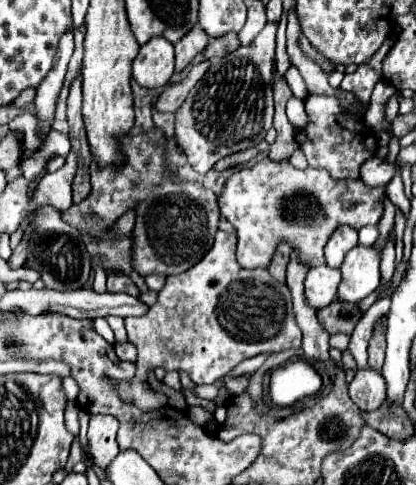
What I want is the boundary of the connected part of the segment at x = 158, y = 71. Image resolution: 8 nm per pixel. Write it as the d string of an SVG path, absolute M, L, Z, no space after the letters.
M153 37L133 61L133 79L145 89L165 87L173 75L173 65L173 45L163 37Z

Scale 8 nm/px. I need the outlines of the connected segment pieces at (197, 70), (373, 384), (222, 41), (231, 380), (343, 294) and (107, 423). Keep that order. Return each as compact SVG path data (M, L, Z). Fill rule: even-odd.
M203 61L203 63L195 65L195 67L191 69L191 73L189 73L187 79L183 79L183 81L177 83L177 85L167 85L165 91L159 95L159 99L157 99L157 103L155 103L153 107L155 107L157 111L161 111L161 113L175 113L175 111L183 105L187 93L195 87L195 83L203 77L203 73L205 73L207 69L209 69L209 61Z
M361 369L349 383L349 397L361 411L375 411L387 399L383 375L371 369Z
M227 33L227 35L219 37L219 39L213 39L213 41L207 45L207 49L203 51L203 55L205 55L205 59L225 57L225 55L229 55L231 51L235 51L239 45L241 45L241 43L239 43L237 33Z
M239 375L239 377L225 377L223 385L225 389L235 397L235 395L241 395L245 389L247 389L247 383L249 383L249 375Z
M353 247L341 265L343 281L339 285L339 299L359 303L373 293L381 281L379 261L381 253L375 247Z
M91 415L89 419L89 433L87 441L91 445L91 455L95 465L105 469L115 455L119 455L119 447L115 441L119 429L119 421L111 415Z

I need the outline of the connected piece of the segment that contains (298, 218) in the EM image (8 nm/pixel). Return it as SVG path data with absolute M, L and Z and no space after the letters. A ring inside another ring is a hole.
M263 159L255 163L253 167L241 169L233 173L227 183L223 193L217 197L221 215L235 227L239 235L239 245L237 245L237 261L247 267L267 267L275 247L279 241L287 241L295 251L299 253L301 261L317 267L325 263L323 257L323 247L331 233L335 231L337 225L351 225L353 229L361 229L363 225L377 225L381 215L383 215L383 201L385 201L385 187L367 187L361 179L333 179L329 171L325 169L295 169L291 163L273 163L271 159Z

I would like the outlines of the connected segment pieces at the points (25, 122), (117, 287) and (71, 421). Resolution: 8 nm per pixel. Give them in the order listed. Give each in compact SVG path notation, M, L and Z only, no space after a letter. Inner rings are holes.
M24 112L8 124L11 131L24 131L25 143L23 144L22 160L31 157L39 147L38 124L35 123L38 123L35 114Z
M109 275L107 279L107 291L111 293L127 293L127 295L133 295L133 297L139 297L139 289L131 283L129 277L123 277L123 275Z
M68 401L65 409L65 425L66 428L73 433L74 436L78 436L80 430L80 424L76 411L74 411L74 405L76 401Z

